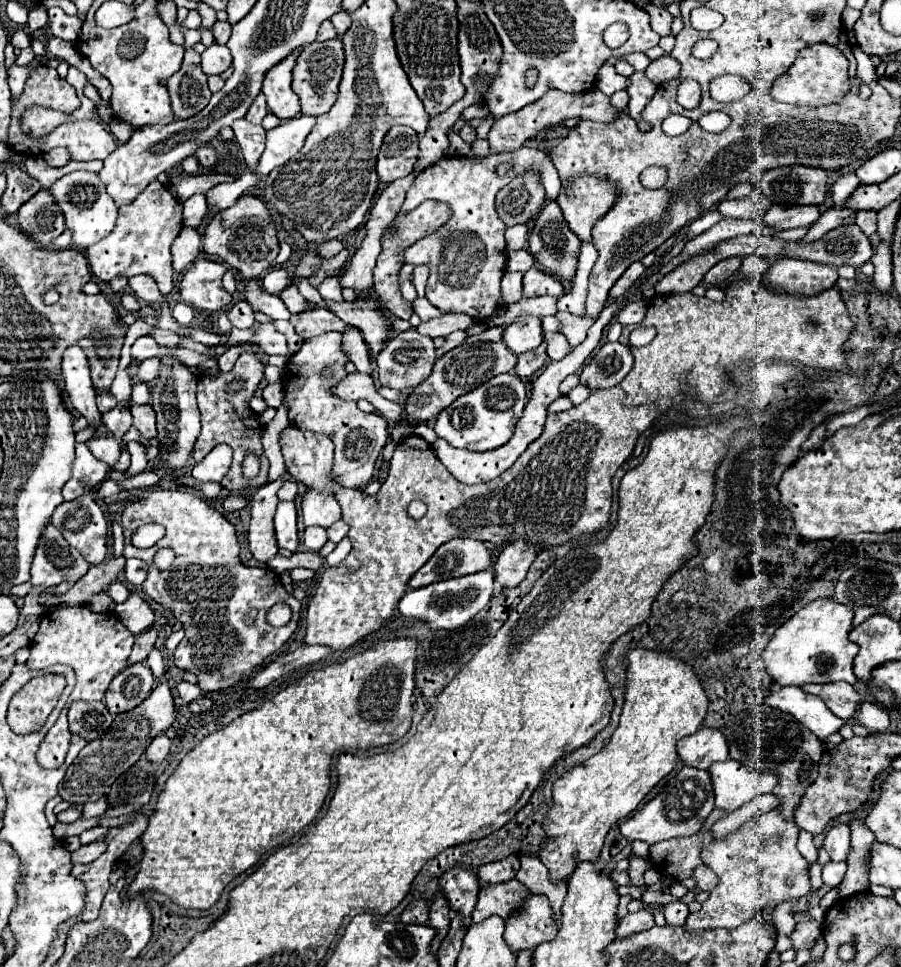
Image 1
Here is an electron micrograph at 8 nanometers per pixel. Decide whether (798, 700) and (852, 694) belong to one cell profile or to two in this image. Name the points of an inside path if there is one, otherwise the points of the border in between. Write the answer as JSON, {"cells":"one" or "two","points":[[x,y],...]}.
{"cells":"two","points":[[802,688],[806,693],[819,697],[836,717],[846,721]]}

